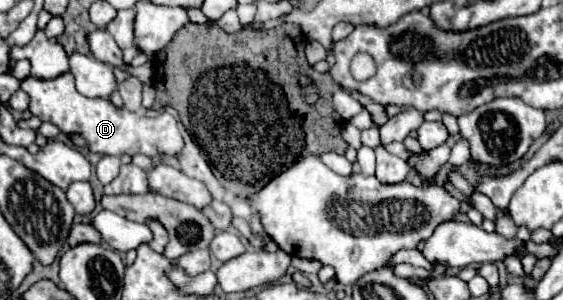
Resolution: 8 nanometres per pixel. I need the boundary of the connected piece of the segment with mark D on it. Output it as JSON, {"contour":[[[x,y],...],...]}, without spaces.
{"contour":[[[70,72],[52,80],[28,76],[20,88],[30,94],[32,116],[38,116],[42,122],[52,122],[62,134],[80,134],[86,140],[86,148],[90,152],[110,156],[146,154],[154,158],[160,154],[180,156],[184,148],[182,134],[172,114],[162,112],[154,118],[148,118],[134,114],[126,108],[116,108],[108,98],[86,98],[76,90],[74,76]]]}

